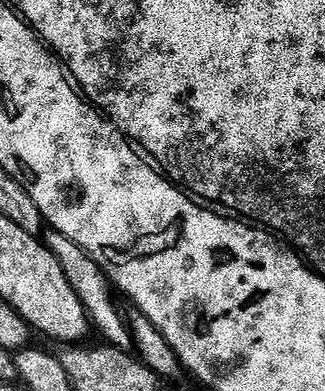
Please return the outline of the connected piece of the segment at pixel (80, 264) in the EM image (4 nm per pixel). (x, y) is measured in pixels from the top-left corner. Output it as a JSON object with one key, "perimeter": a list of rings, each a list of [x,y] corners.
{"perimeter":[[[51,228],[45,229],[42,241],[48,251],[56,257],[58,264],[62,264],[62,272],[66,272],[66,280],[70,280],[70,288],[74,288],[78,300],[82,300],[82,308],[86,308],[91,329],[95,333],[97,330],[104,337],[101,339],[107,345],[119,350],[131,351],[132,327],[126,314],[124,318],[123,312],[116,307],[117,295],[114,293],[114,287],[109,282],[107,274],[100,270],[100,265],[81,246],[74,244],[70,236],[62,236],[62,232]]]}

